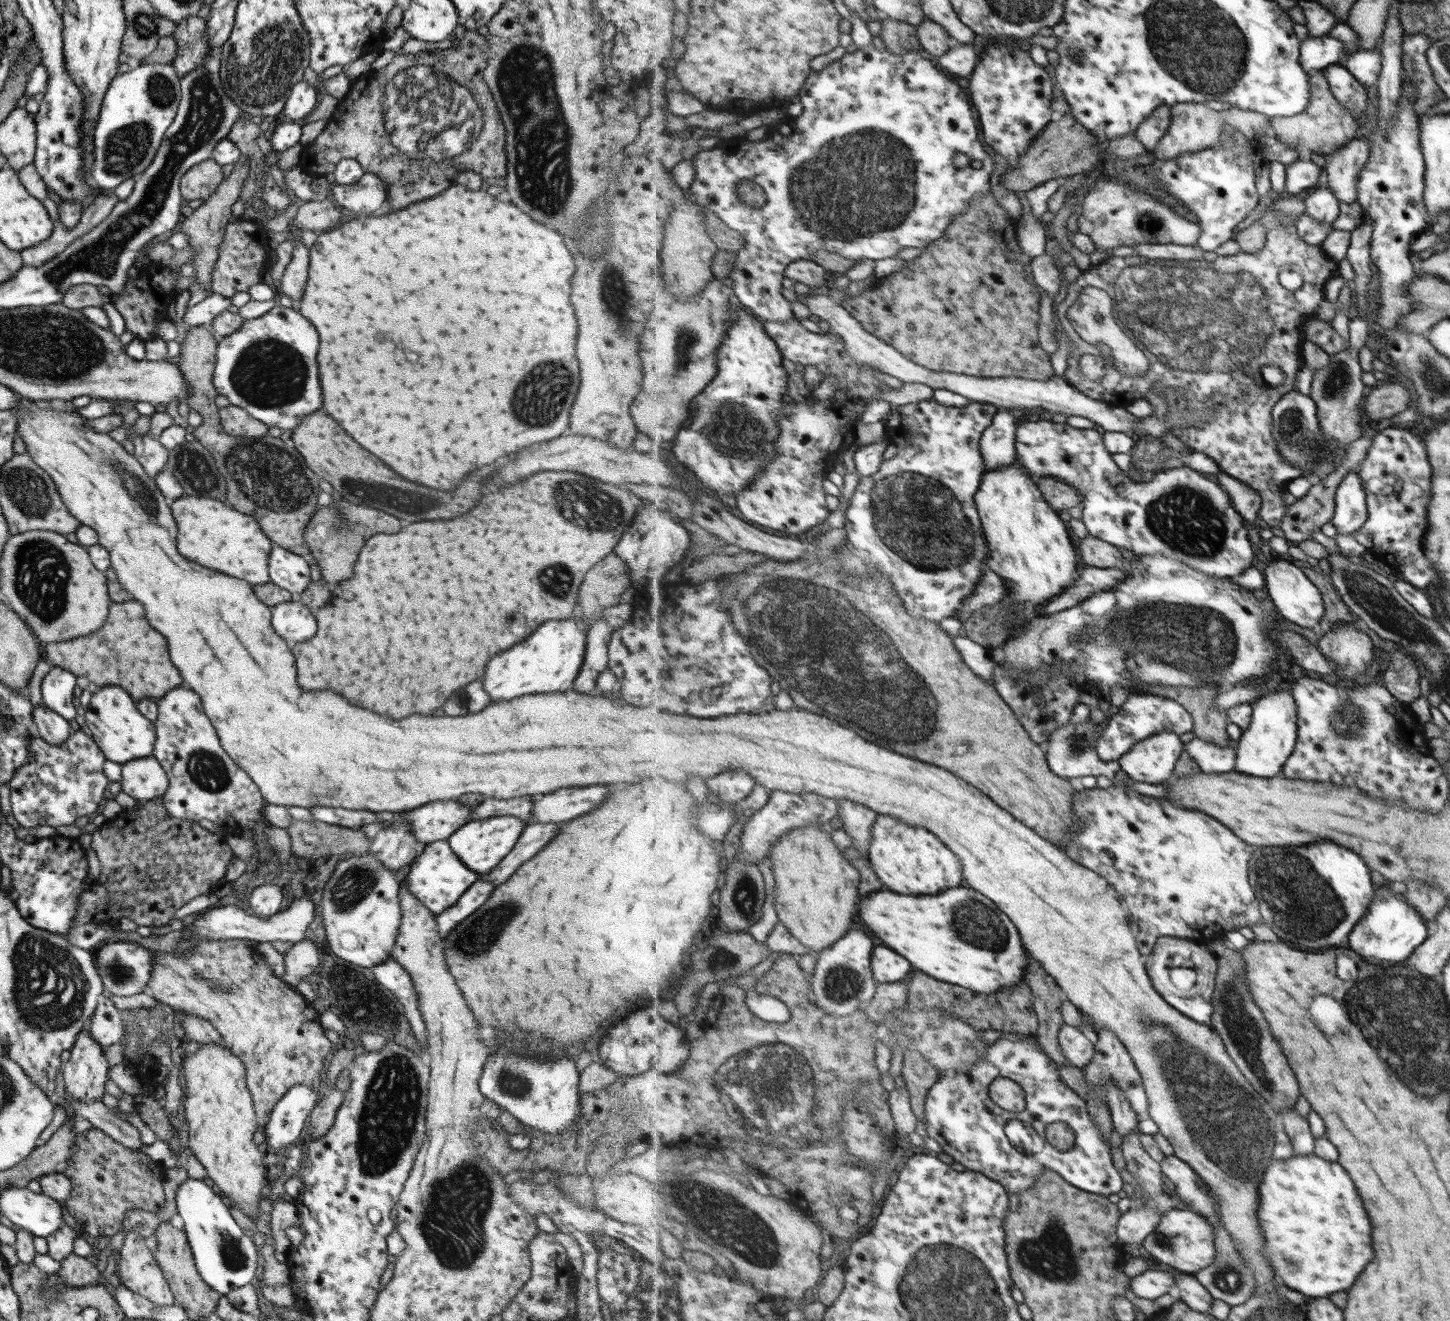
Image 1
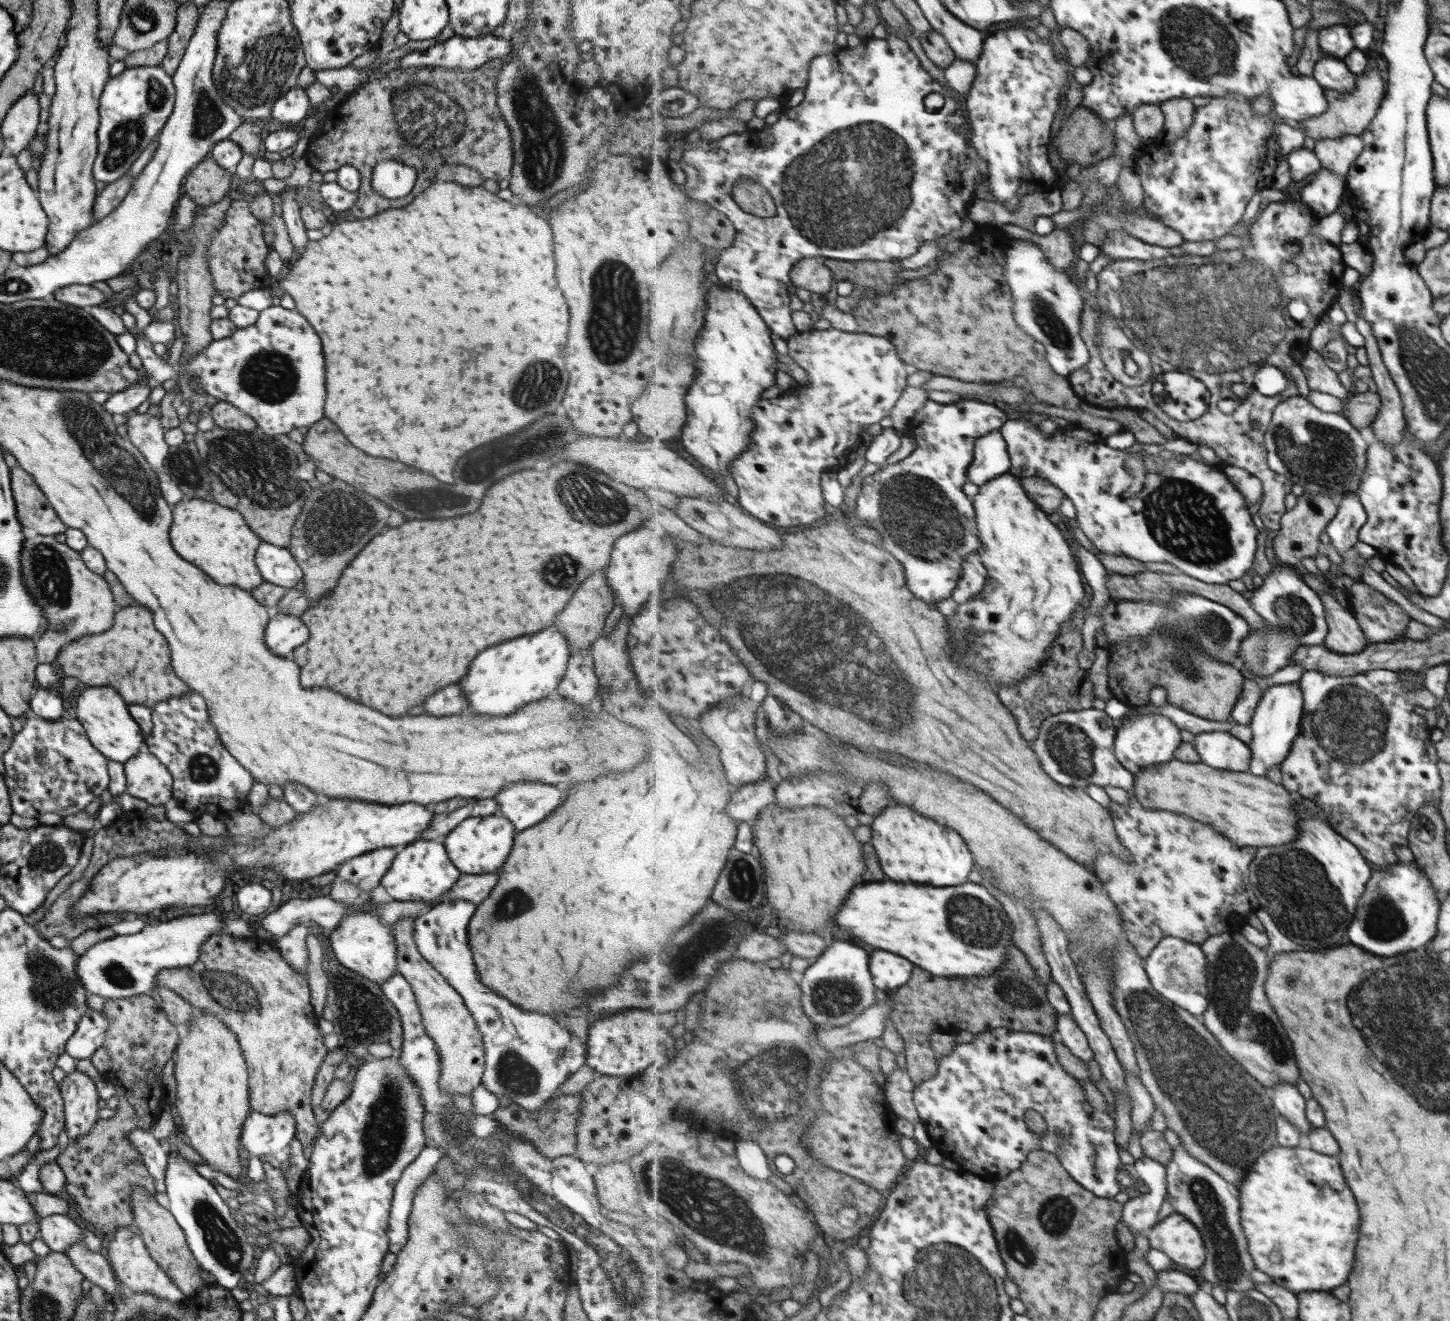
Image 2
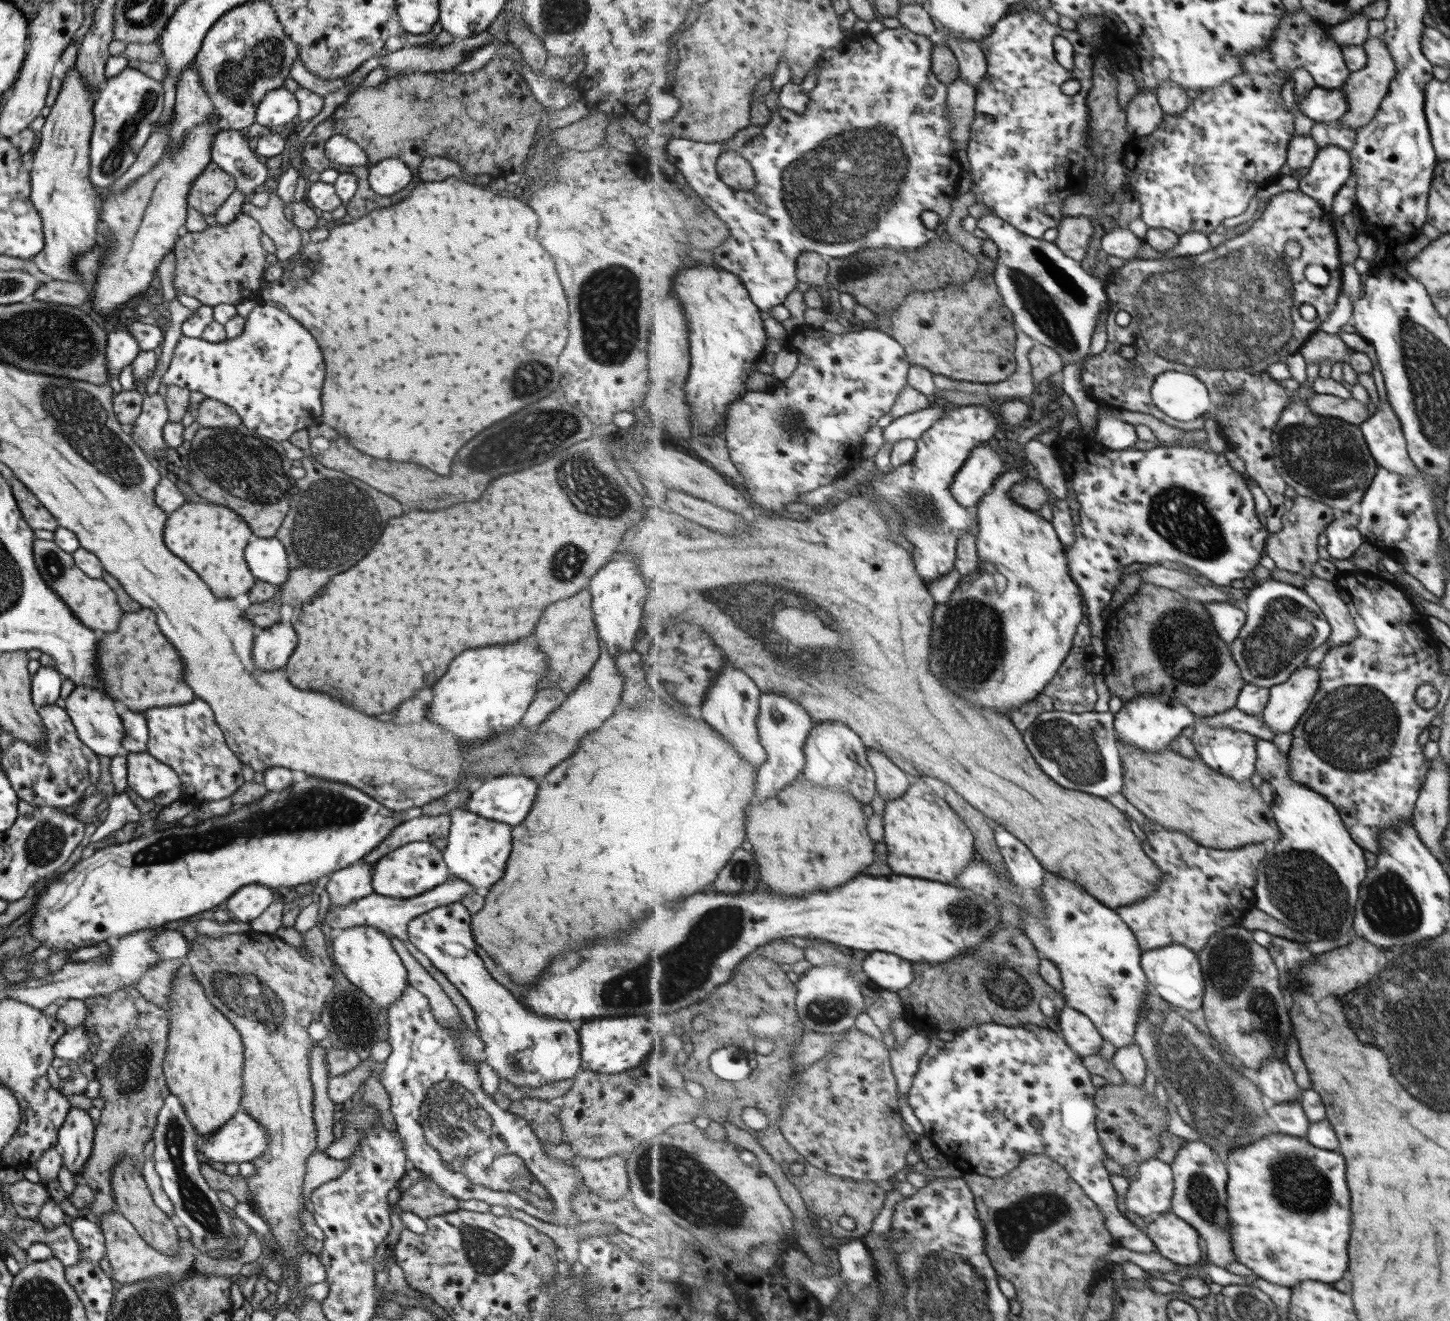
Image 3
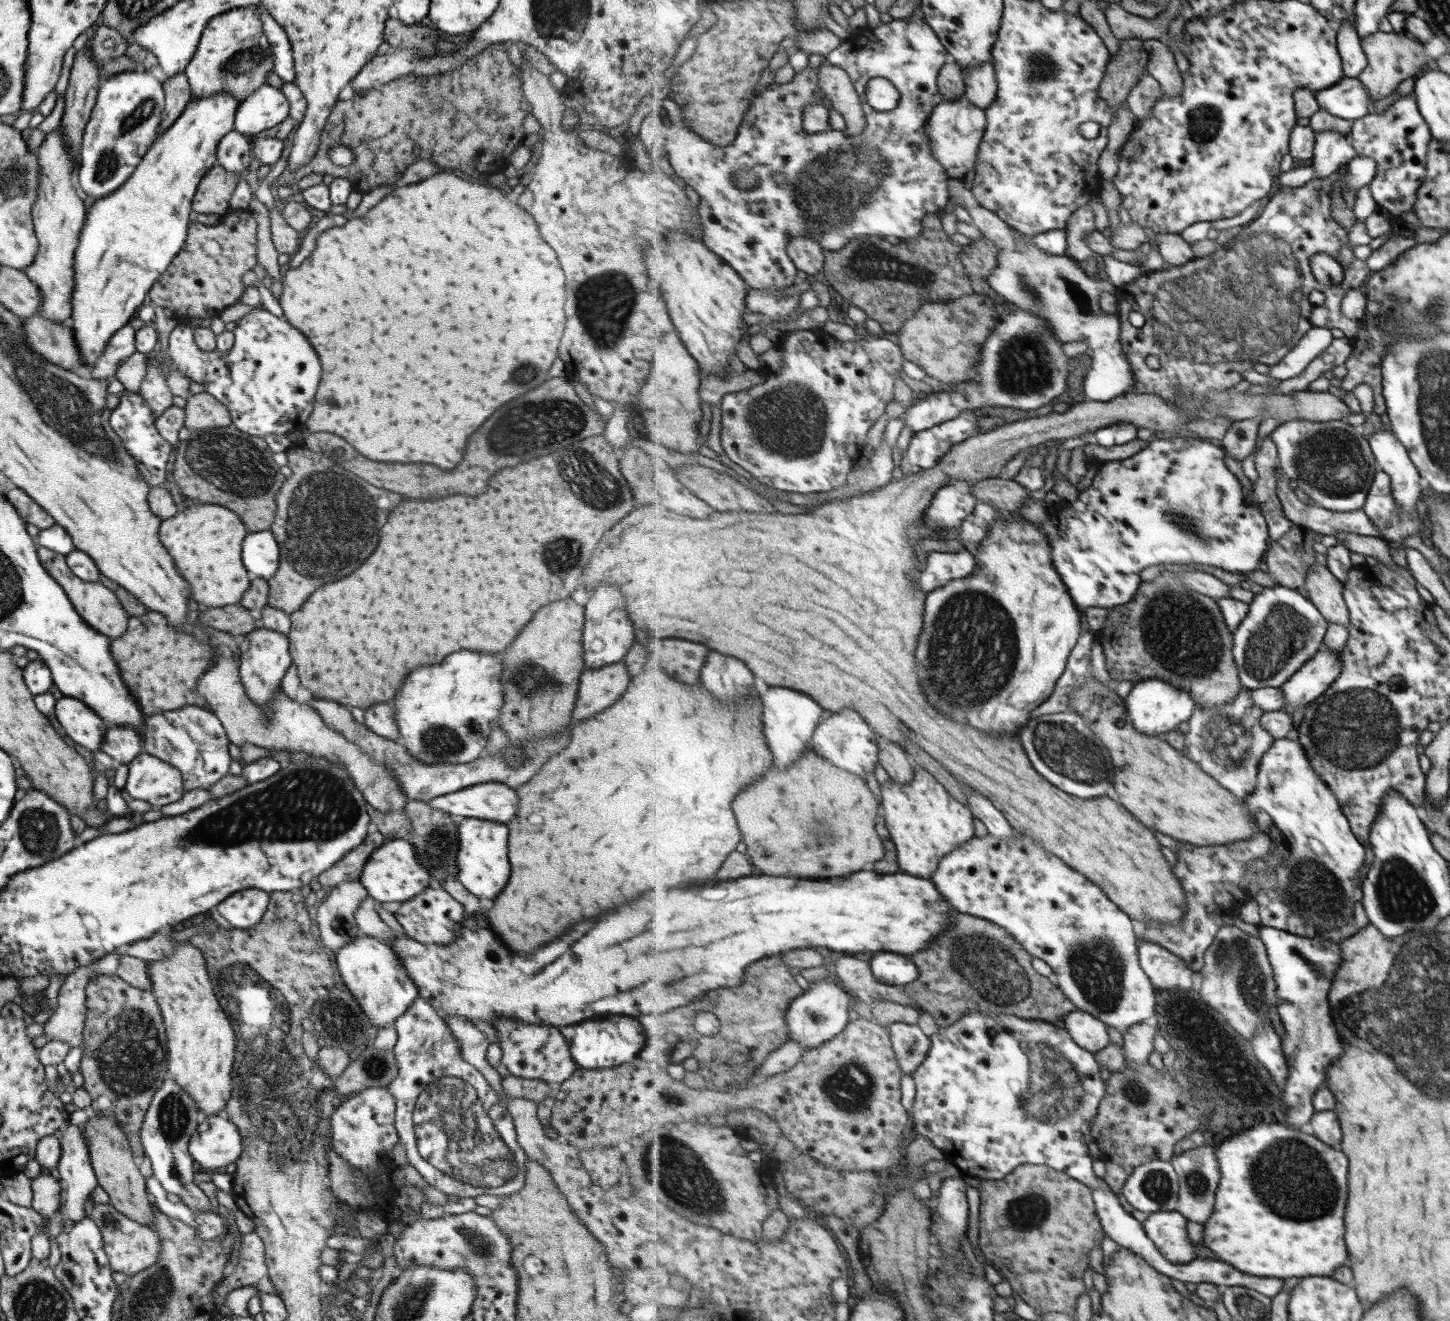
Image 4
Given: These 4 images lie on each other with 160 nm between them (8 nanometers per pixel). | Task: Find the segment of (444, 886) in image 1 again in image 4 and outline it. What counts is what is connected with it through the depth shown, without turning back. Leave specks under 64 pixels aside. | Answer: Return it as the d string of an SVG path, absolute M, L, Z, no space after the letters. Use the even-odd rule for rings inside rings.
M388 839L368 857L359 877L368 895L382 902L406 902L424 893L432 877L416 858L416 851L407 839Z

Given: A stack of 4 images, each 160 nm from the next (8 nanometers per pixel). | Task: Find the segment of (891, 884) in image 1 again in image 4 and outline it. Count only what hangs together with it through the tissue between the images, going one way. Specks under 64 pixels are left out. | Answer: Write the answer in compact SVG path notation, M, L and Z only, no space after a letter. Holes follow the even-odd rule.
M921 765L915 770L912 784L902 786L890 780L881 786L881 796L892 838L900 850L902 868L914 876L928 878L938 871L947 854L976 837L976 822L971 808L960 802L932 772Z

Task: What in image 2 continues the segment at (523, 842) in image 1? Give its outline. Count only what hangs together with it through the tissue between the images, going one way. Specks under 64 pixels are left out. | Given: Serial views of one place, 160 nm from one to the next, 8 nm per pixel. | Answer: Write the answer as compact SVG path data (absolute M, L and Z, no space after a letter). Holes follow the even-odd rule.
M501 870L489 872L488 874L466 874L458 878L458 882L450 888L450 892L444 895L442 900L467 900L479 905L498 884Z

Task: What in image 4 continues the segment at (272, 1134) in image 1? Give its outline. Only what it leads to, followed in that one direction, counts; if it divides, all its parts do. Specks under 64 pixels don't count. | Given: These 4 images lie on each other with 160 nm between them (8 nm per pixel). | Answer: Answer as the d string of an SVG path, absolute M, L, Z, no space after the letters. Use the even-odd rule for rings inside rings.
M208 1115L201 1118L189 1140L192 1158L204 1169L228 1167L240 1158L242 1137L235 1124L225 1116Z

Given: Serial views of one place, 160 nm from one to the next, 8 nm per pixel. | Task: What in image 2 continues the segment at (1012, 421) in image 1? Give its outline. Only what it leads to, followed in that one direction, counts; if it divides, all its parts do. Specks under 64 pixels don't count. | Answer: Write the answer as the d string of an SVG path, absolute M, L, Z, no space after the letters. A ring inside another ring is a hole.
M995 430L979 439L969 479L982 487L991 480L1010 473L1012 467L1009 442L1001 430Z

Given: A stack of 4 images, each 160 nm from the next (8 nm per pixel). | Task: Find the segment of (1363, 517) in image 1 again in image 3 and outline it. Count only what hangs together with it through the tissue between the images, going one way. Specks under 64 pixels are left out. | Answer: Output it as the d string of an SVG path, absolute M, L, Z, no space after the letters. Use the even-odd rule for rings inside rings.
M1346 511L1342 518L1334 519L1326 528L1327 550L1331 560L1350 559L1360 545L1365 542L1363 533L1358 529L1359 516Z

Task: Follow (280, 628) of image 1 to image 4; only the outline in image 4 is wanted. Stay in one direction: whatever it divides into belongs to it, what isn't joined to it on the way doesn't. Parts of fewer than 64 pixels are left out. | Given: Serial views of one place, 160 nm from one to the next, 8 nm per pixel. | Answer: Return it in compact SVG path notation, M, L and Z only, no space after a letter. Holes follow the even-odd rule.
M256 628L244 635L244 640L239 646L239 670L241 683L246 689L248 698L258 706L267 706L273 702L277 690L281 690L281 680L290 668L292 657L289 651L289 638L281 632Z

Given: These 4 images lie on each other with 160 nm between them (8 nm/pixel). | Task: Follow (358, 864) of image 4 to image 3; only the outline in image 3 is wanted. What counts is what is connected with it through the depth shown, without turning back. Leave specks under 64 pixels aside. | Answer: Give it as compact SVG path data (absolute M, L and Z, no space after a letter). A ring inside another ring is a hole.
M422 815L419 818L408 820L402 826L390 831L390 834L376 848L365 854L361 860L373 864L392 850L396 850L396 848L400 848L400 846L404 846L409 842L432 843L438 838L444 838L449 833L449 828L452 826L451 822L452 817L449 815L438 817Z

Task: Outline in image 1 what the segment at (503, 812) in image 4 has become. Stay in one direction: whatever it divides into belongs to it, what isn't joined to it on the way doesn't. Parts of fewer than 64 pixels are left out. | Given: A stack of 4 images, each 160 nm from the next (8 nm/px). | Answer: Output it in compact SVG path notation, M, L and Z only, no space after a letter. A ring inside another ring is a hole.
M604 786L560 788L533 800L532 820L526 824L566 823L600 808L605 798Z

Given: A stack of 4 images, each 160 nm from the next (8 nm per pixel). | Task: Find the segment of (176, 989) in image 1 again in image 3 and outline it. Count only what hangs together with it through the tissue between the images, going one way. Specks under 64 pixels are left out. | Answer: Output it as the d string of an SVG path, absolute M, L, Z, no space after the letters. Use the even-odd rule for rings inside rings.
M317 926L309 928L306 939L307 952L311 954L311 960L307 959L301 952L291 944L288 944L284 939L276 936L276 934L269 935L267 933L257 933L250 930L248 933L236 933L225 934L214 938L213 936L200 936L197 935L194 940L191 941L191 945L187 954L186 962L188 963L188 970L192 971L196 978L200 981L200 984L205 988L206 996L211 1000L211 1003L225 1016L225 1018L231 1022L231 1024L241 1034L243 1042L243 1093L240 1106L242 1110L254 1119L257 1120L263 1129L269 1134L269 1145L267 1149L259 1156L256 1157L252 1164L255 1166L255 1171L252 1176L248 1177L248 1194L249 1198L253 1202L257 1202L256 1210L258 1214L261 1214L264 1222L270 1227L270 1232L278 1243L278 1250L274 1251L274 1254L280 1260L282 1266L286 1269L286 1272L294 1274L296 1276L296 1265L298 1258L301 1257L306 1251L304 1248L298 1249L300 1246L300 1239L306 1237L306 1232L302 1229L302 1222L298 1212L309 1208L307 1206L307 1200L303 1195L303 1182L306 1172L306 1163L308 1157L317 1150L317 1128L313 1117L313 1100L315 1099L314 1087L311 1081L311 1072L309 1069L309 1052L314 1045L318 1045L314 1039L308 1035L308 1027L314 1021L320 1021L321 1010L323 1009L326 997L332 992L334 988L334 964L328 954L328 946L326 946L326 938L323 937L324 932Z

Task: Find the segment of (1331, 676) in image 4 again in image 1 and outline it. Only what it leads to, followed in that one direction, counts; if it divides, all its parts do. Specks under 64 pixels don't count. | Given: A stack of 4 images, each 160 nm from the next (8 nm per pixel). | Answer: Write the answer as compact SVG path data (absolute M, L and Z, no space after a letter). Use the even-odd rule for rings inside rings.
M1278 687L1274 693L1272 692L1258 699L1254 704L1254 710L1254 720L1238 742L1238 763L1236 763L1234 772L1268 779L1287 777L1285 768L1299 744L1299 702L1292 690L1284 690Z

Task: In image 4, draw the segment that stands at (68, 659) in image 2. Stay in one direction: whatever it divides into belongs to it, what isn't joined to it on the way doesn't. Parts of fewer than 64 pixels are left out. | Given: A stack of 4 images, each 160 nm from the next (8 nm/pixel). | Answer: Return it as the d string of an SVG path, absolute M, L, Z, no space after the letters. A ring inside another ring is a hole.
M147 611L142 618L129 617L128 630L112 642L112 656L118 662L124 682L136 696L142 712L148 716L162 711L178 710L190 704L208 708L205 698L196 692L198 678L210 668L218 653L210 641L198 640L192 634L176 630L160 612Z

